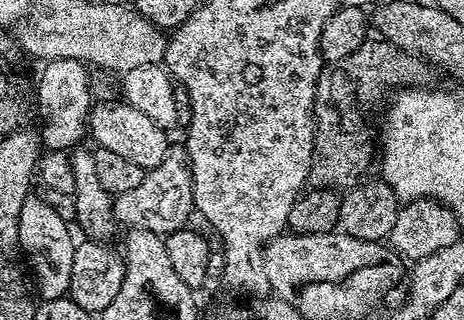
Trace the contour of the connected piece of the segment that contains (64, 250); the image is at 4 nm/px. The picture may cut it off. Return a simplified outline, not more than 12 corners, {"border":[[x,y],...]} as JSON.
{"border":[[40,195],[17,219],[41,300],[68,297],[77,244]]}

